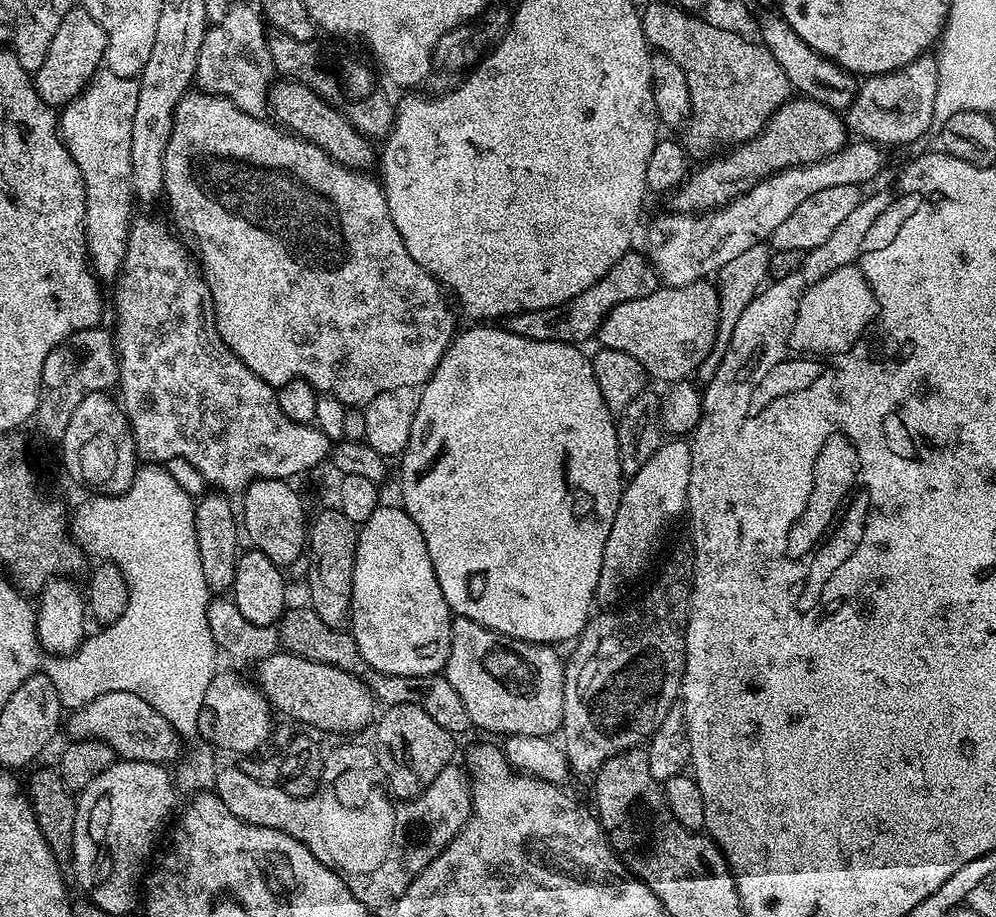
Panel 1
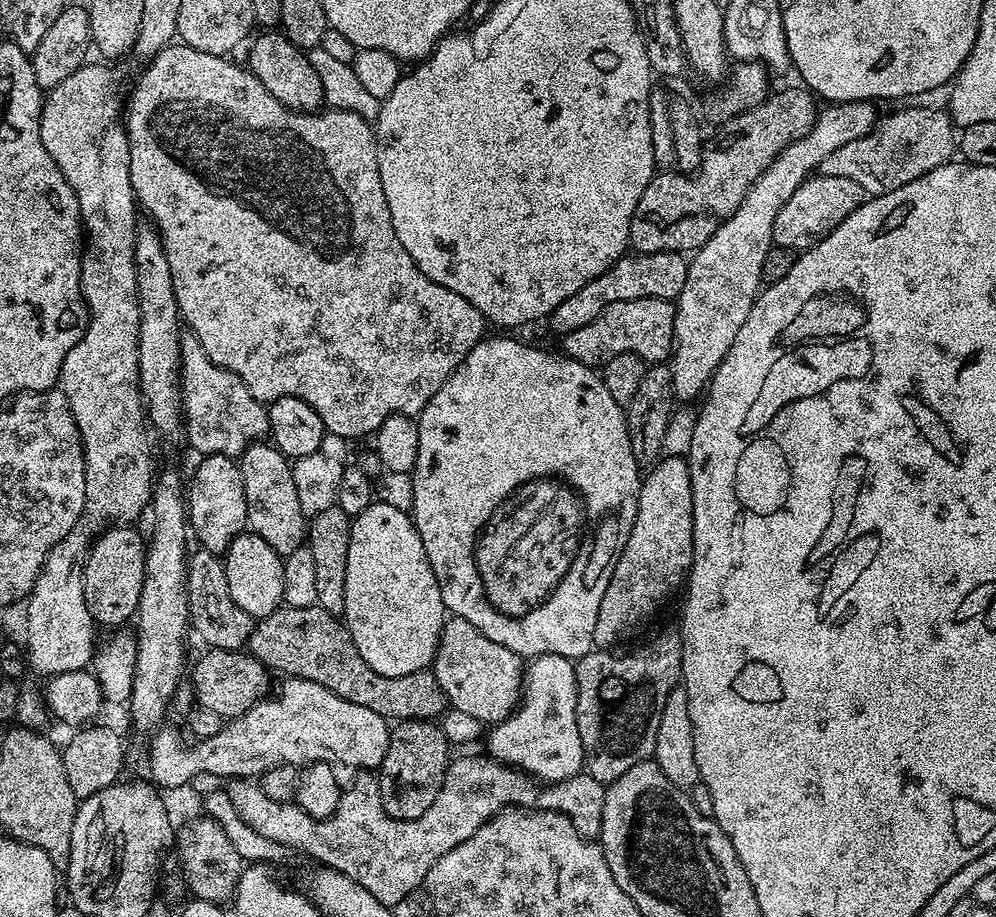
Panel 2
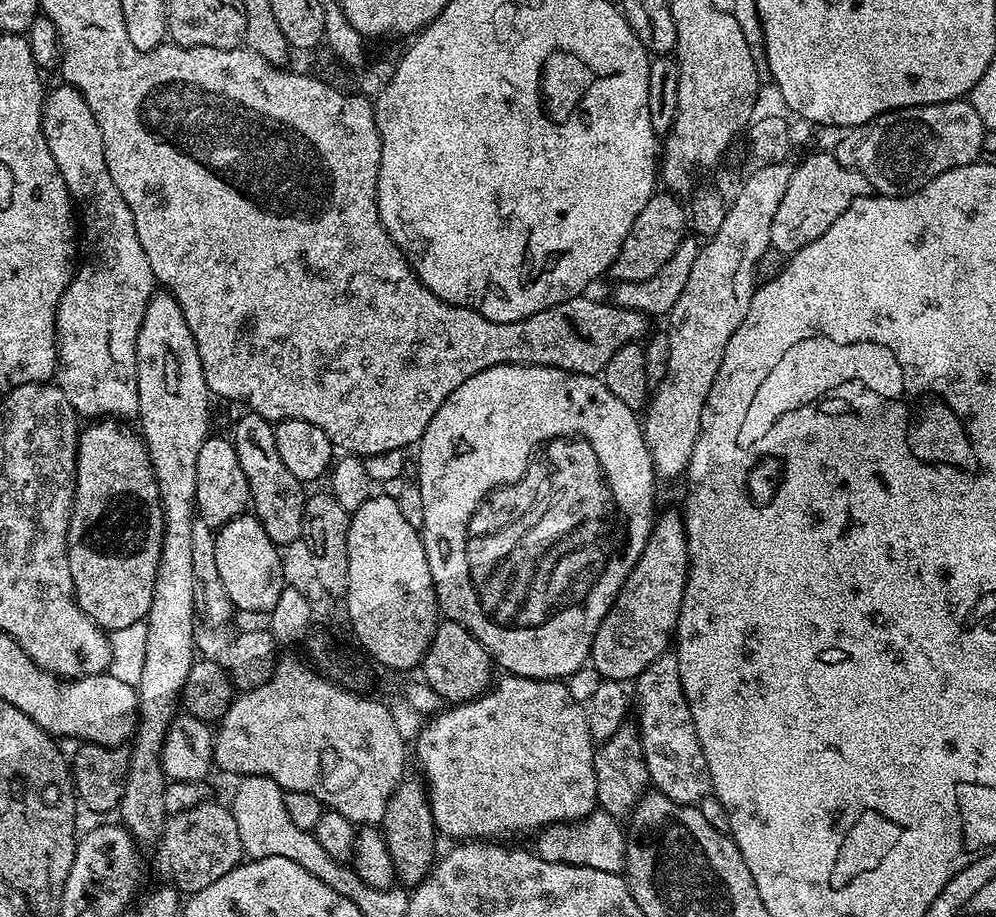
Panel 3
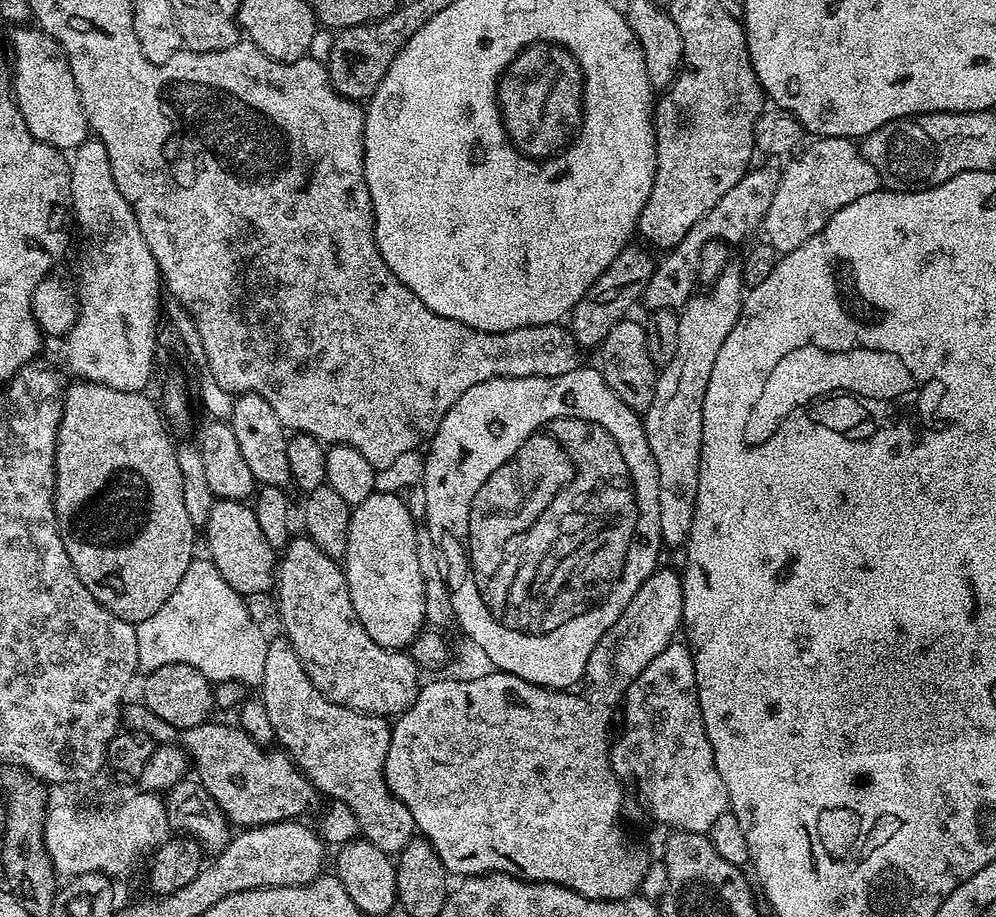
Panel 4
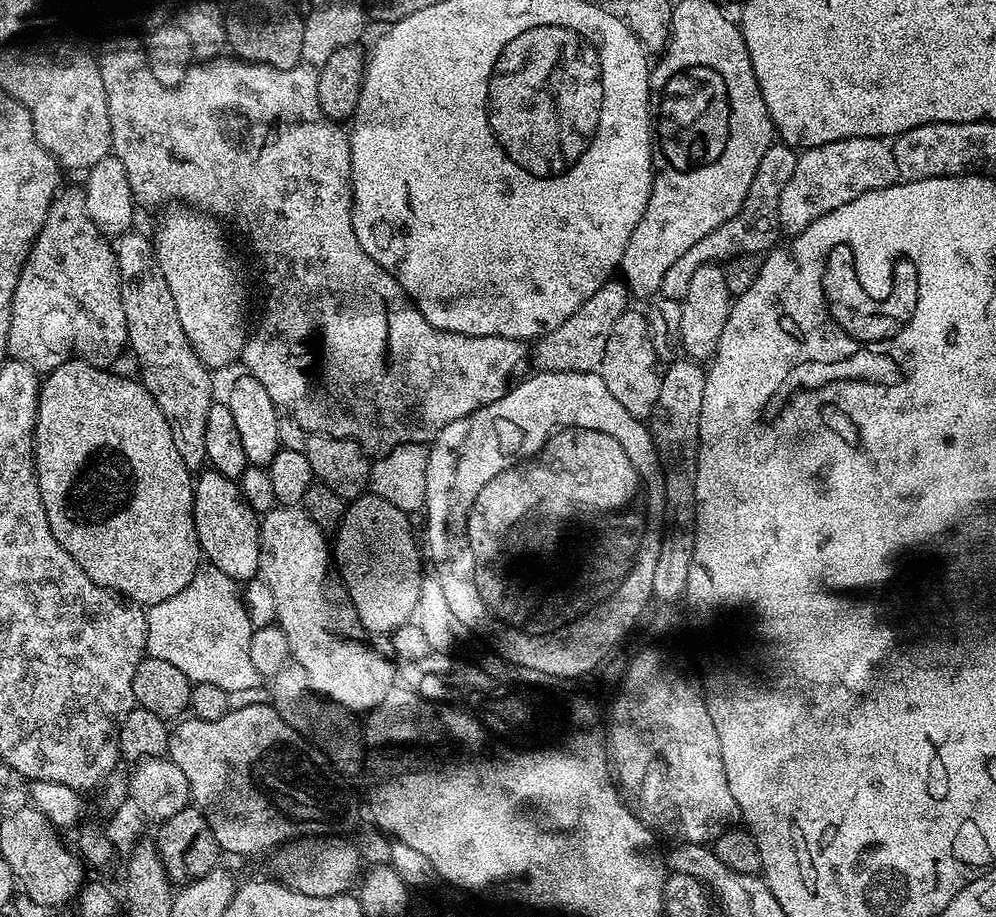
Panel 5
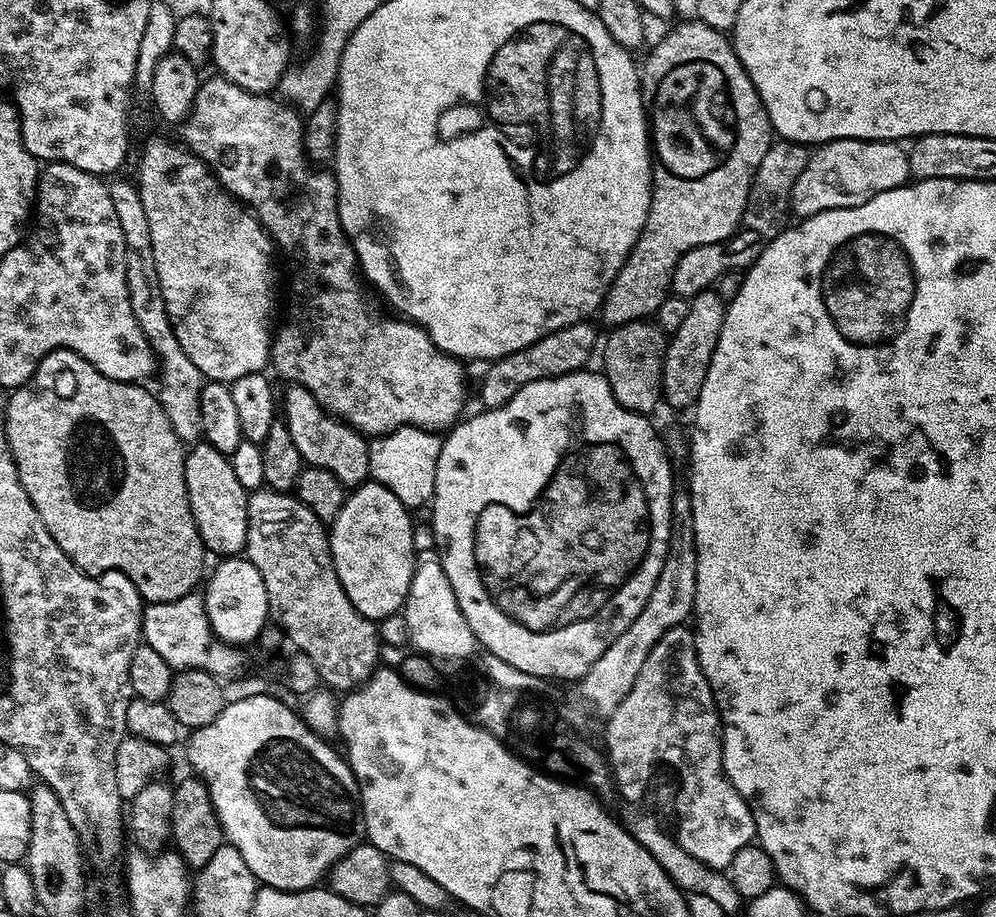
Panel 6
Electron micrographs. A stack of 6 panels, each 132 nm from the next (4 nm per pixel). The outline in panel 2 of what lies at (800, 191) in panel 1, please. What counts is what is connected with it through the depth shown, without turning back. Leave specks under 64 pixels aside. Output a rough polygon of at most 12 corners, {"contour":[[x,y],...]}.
{"contour":[[904,108],[838,146],[822,176],[890,194],[949,163],[947,111]]}

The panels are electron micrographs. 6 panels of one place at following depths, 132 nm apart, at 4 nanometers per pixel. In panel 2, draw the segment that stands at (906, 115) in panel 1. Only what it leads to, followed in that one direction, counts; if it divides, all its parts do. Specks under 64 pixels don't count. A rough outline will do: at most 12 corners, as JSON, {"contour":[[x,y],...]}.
{"contour":[[871,100],[821,107],[691,257],[674,301],[677,401],[699,397],[761,291],[774,218],[871,132]]}

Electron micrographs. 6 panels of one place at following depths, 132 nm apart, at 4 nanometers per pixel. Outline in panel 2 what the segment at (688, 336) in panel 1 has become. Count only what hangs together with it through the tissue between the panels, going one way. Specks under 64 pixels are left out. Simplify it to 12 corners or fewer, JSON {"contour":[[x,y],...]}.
{"contour":[[614,302],[562,338],[563,355],[596,370],[618,354],[664,364],[676,305]]}

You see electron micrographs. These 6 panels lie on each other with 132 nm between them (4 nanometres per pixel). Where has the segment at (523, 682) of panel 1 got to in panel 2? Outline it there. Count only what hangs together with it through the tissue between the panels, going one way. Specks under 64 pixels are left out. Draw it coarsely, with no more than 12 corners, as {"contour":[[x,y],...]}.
{"contour":[[444,621],[430,671],[449,705],[495,726],[516,711],[522,657]]}

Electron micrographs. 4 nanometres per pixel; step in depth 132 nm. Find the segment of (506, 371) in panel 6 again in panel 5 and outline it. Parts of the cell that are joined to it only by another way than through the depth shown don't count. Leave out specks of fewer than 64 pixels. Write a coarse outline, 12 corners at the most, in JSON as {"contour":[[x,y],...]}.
{"contour":[[610,278],[530,348],[536,372],[595,372],[630,293]]}

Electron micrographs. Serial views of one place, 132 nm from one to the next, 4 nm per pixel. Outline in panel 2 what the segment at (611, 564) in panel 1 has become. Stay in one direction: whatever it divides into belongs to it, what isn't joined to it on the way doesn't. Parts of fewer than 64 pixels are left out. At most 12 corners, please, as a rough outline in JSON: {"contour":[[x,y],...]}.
{"contour":[[687,459],[655,461],[598,606],[595,643],[648,620],[692,570]]}

